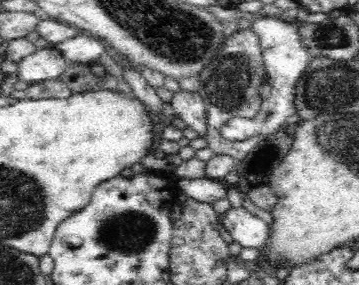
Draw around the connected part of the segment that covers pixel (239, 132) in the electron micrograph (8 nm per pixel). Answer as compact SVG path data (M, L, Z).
M262 17L256 20L252 25L252 31L258 35L260 39L260 46L263 50L263 59L265 64L265 71L267 78L269 80L270 86L270 96L266 99L263 99L261 108L258 110L258 113L251 117L250 119L244 117L231 117L222 125L220 132L221 135L227 141L245 141L250 137L262 136L263 138L269 137L274 133L277 133L282 125L286 124L286 119L290 115L294 115L295 112L295 89L297 87L298 81L304 75L304 70L307 69L308 65L312 61L312 57L308 52L308 49L305 47L305 44L301 41L300 28L301 23L292 23L287 19L280 19L278 17Z

